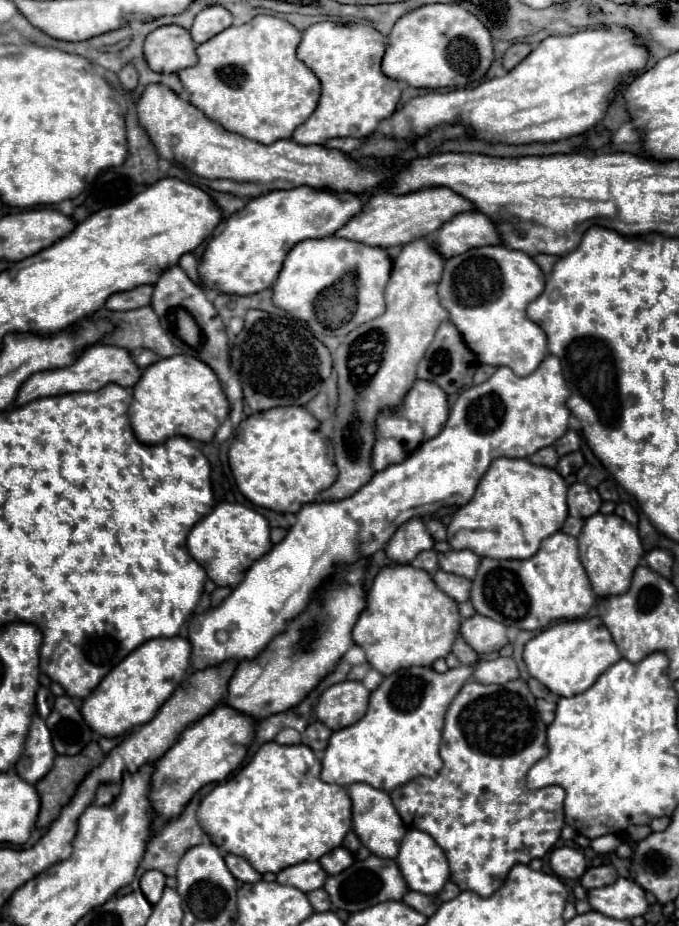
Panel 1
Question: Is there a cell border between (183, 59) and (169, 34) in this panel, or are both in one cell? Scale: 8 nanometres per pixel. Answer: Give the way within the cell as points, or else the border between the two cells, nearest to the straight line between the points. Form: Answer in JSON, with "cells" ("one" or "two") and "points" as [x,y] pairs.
{"cells":"one","points":[[173,48]]}

